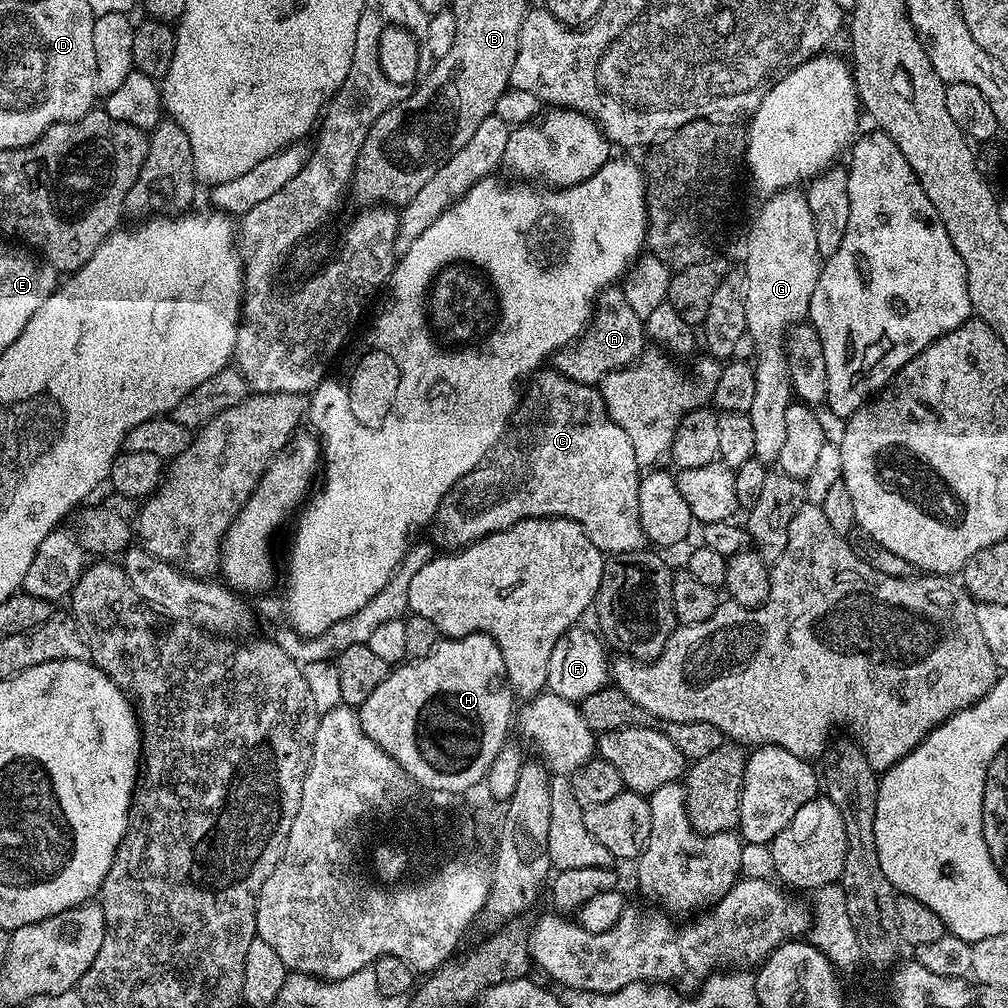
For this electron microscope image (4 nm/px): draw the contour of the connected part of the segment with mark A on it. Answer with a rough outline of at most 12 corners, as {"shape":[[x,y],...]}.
{"shape":[[605,288],[555,371],[599,385],[646,351],[645,321]]}

